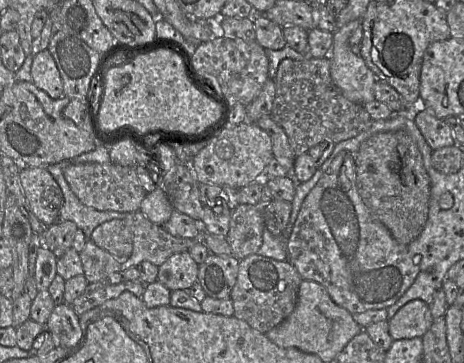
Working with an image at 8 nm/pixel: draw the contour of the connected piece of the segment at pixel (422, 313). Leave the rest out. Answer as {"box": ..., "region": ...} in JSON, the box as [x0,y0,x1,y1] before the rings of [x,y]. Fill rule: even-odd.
{"box":[389,299,433,341],"region":[[[415,299],[401,307],[389,320],[389,333],[393,341],[422,337],[433,320],[428,304]]]}

